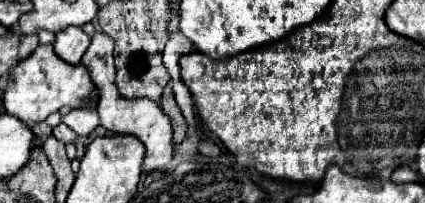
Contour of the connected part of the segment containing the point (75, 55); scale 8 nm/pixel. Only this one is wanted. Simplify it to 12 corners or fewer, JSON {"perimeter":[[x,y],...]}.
{"perimeter":[[79,27],[55,33],[55,53],[77,65],[91,43]]}

